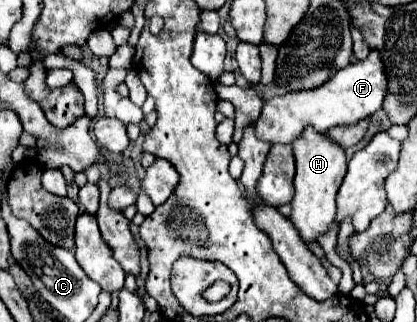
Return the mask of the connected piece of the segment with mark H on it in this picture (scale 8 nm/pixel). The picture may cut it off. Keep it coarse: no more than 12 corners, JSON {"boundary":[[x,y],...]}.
{"boundary":[[305,128],[293,142],[291,222],[313,244],[335,222],[343,148]]}

